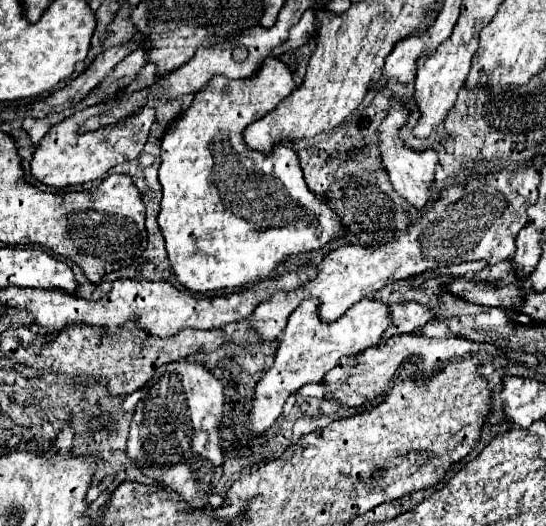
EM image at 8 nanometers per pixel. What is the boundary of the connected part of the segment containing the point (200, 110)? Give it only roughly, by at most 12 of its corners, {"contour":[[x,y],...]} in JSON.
{"contour":[[215,75],[161,139],[159,227],[193,293],[345,237],[297,153],[243,129],[295,81]]}

